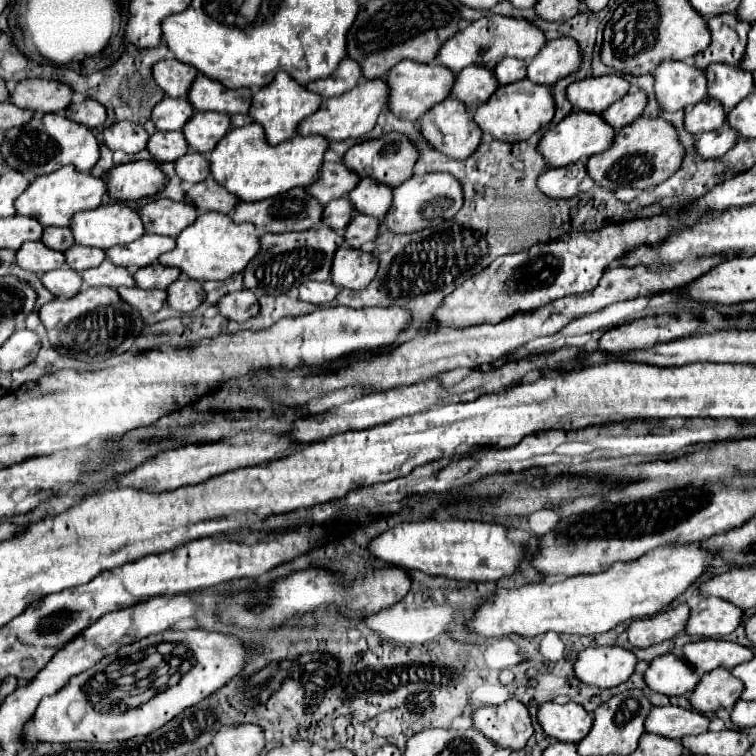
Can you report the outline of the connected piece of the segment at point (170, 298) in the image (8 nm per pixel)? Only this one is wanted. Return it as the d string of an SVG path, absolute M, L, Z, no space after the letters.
M181 277L167 287L167 303L179 313L191 313L205 301L203 283L191 277Z

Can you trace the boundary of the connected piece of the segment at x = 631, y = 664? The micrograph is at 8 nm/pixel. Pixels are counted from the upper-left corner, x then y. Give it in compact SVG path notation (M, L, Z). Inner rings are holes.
M589 647L575 661L575 675L595 687L615 687L625 683L637 665L637 655L623 647Z

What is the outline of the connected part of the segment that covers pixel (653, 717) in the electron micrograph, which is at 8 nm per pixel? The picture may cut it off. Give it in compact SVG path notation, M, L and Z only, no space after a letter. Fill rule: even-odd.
M677 705L655 707L647 717L647 731L669 739L681 739L685 735L699 735L709 729L709 717L699 711L683 709Z

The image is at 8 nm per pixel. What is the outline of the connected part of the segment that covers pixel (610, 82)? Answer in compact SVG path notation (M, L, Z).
M621 75L587 77L571 83L567 87L567 97L571 105L579 111L603 113L609 105L621 99L629 89L631 89L629 81Z

